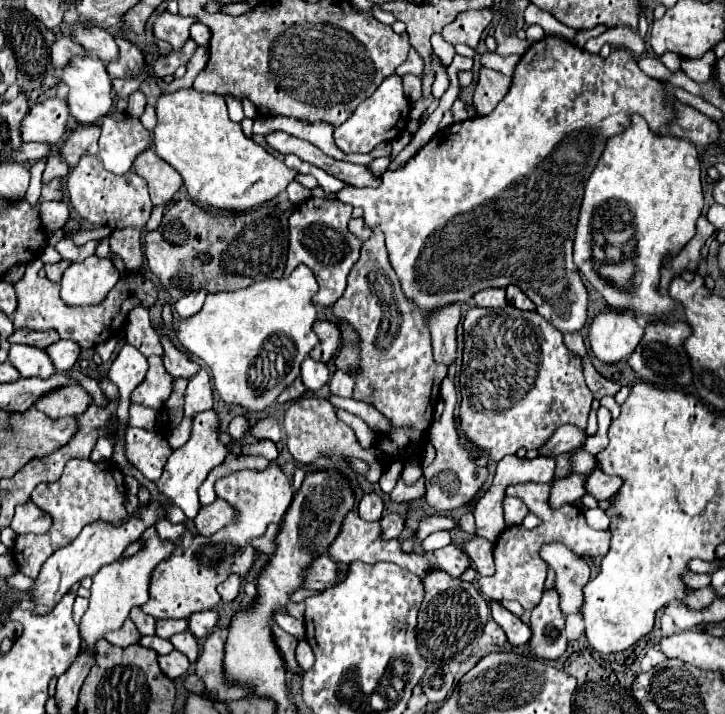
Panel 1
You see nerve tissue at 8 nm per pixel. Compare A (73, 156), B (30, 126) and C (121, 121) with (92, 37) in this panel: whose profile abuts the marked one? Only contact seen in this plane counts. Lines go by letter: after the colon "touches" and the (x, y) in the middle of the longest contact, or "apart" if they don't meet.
A: apart
B: apart
C: apart

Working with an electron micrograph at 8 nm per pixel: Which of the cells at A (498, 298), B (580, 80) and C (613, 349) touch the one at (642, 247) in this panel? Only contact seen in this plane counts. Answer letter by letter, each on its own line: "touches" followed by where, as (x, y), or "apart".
A: apart
B: touches (591, 174)
C: touches (623, 310)

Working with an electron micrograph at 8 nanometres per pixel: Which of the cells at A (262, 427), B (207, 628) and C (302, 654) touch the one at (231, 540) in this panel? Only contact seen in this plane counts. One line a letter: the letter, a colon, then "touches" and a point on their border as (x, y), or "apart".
A: apart
B: touches (200, 611)
C: apart

